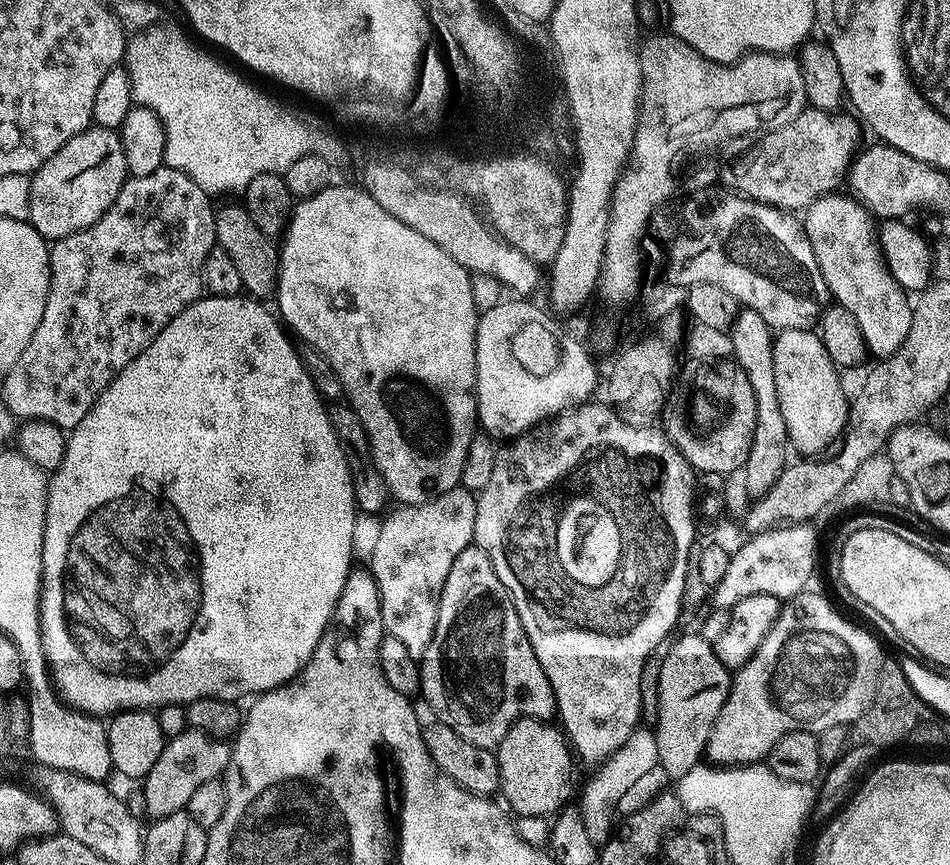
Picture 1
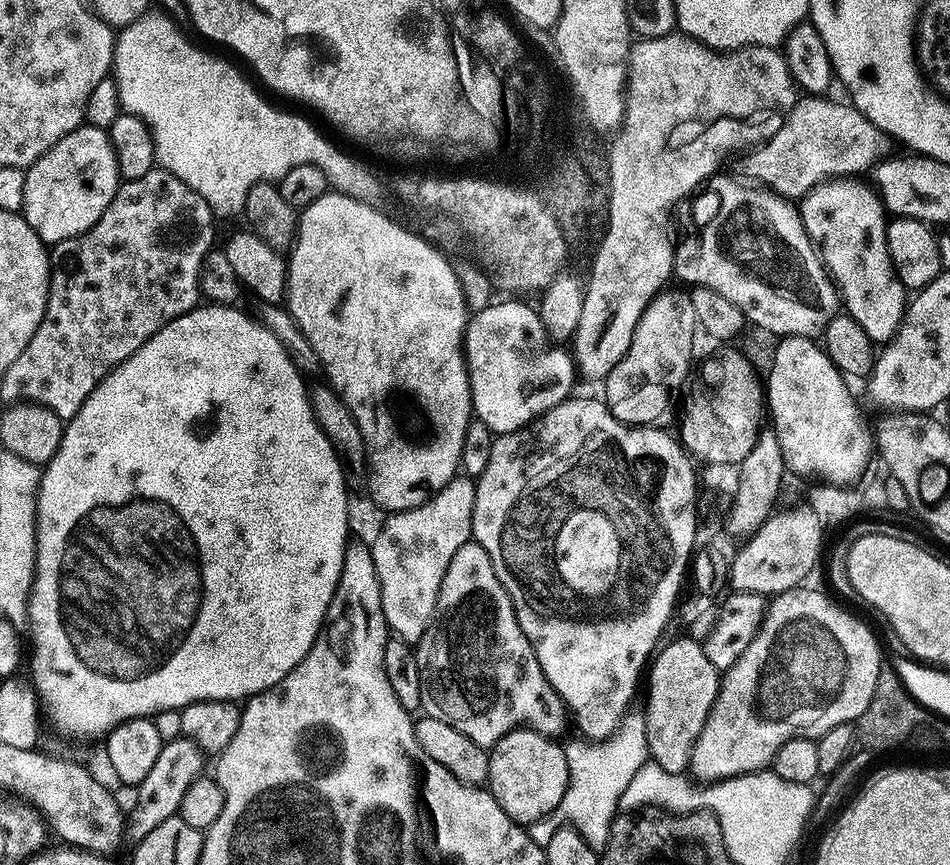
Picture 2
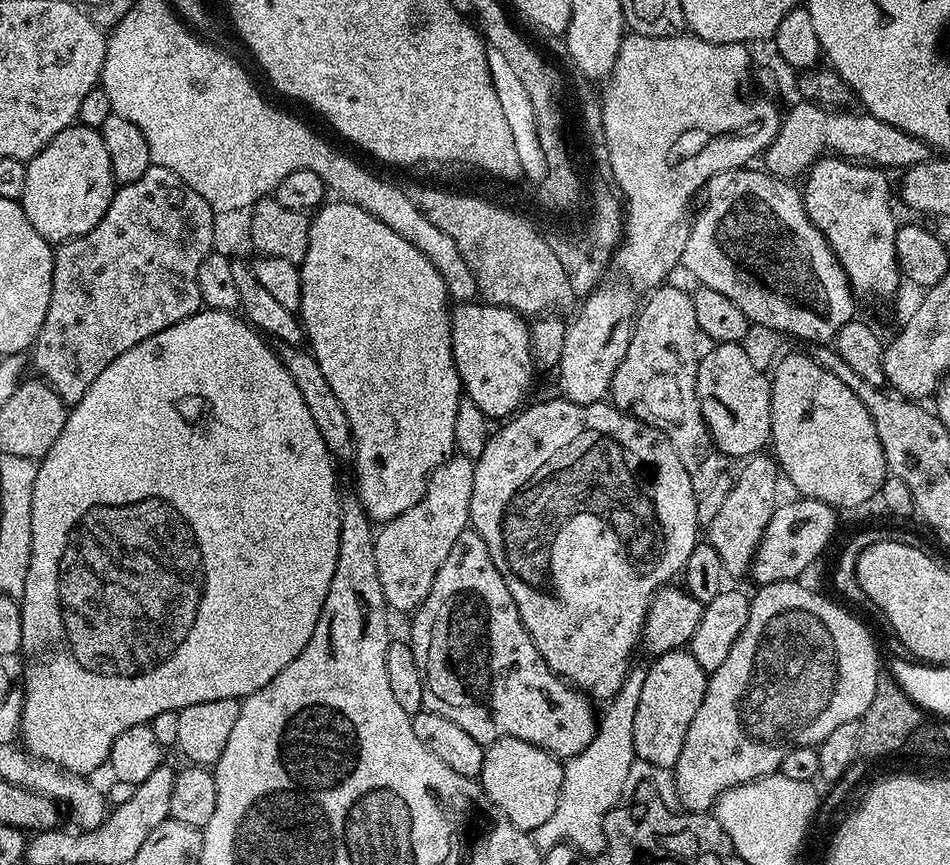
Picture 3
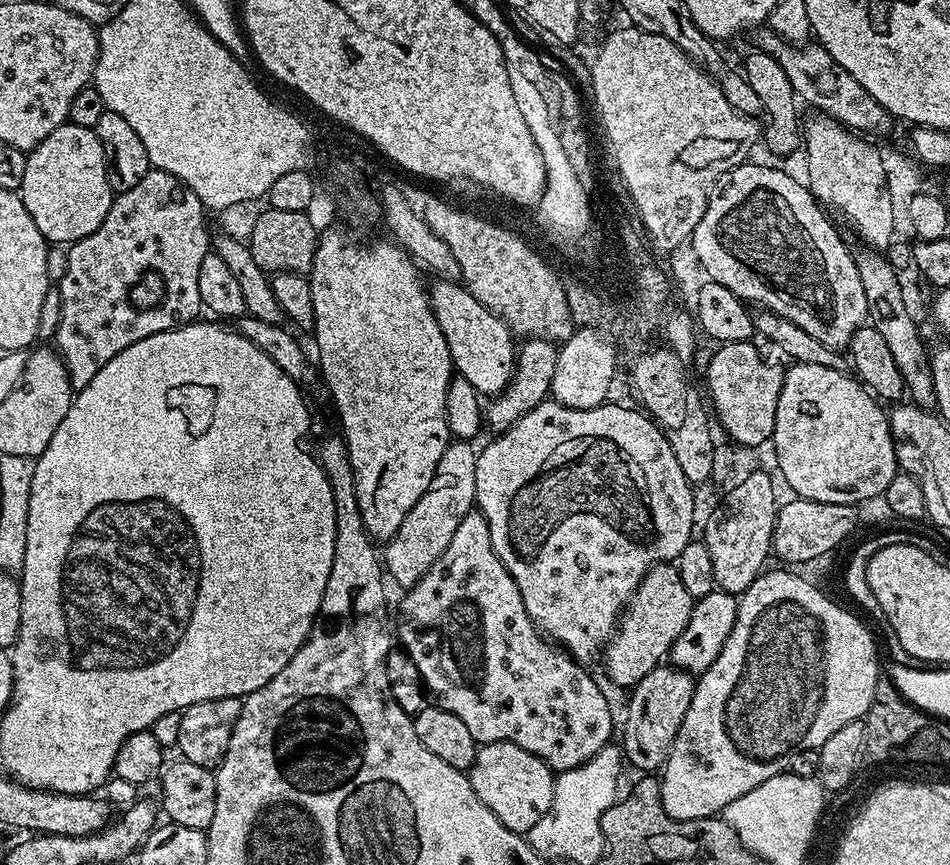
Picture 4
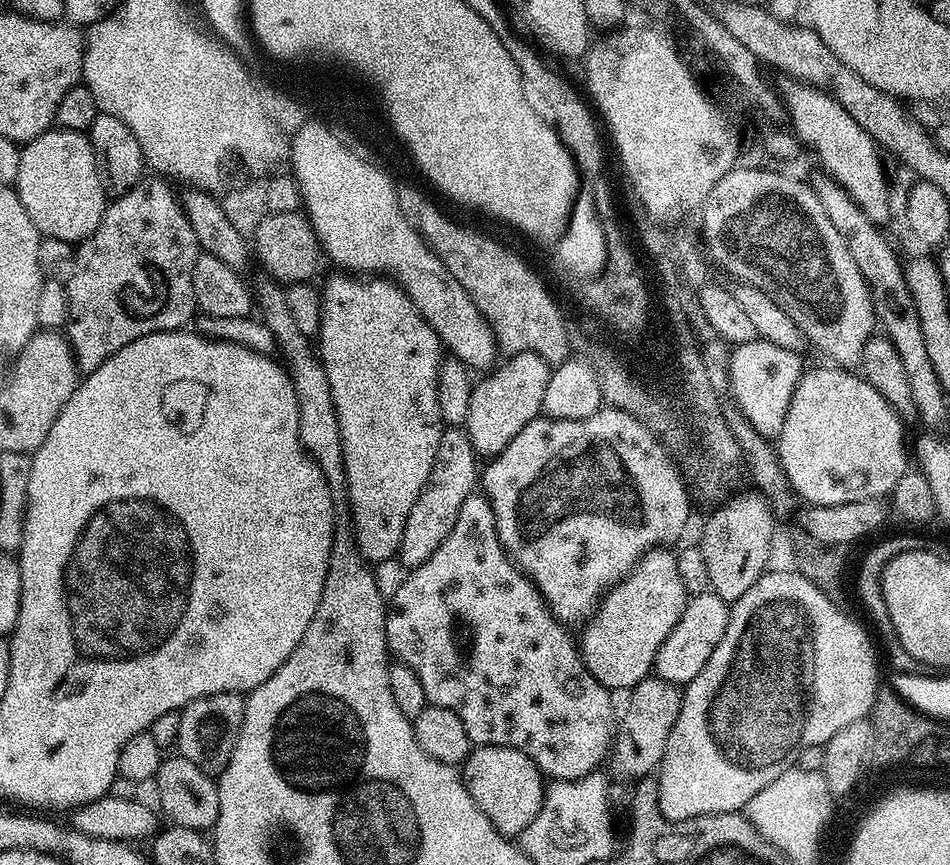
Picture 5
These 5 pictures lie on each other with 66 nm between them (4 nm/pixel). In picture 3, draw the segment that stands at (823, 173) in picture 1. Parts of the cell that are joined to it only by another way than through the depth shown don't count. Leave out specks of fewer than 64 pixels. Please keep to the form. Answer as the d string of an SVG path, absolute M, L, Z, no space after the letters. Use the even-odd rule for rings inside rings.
M799 102L800 104L796 104L793 106L789 112L785 111L783 113L780 129L778 130L778 134L772 140L772 145L770 147L764 149L762 153L762 161L764 160L763 167L767 169L769 173L772 173L775 176L781 178L796 178L792 176L800 176L803 177L805 173L807 173L808 169L812 167L813 164L816 163L817 160L820 159L821 156L825 154L835 154L838 156L842 156L845 158L851 158L857 162L867 162L873 166L879 166L885 170L893 170L892 168L900 168L899 170L907 170L912 168L918 163L922 163L925 160L929 159L930 156L930 146L926 141L922 138L918 138L914 134L910 134L909 132L904 132L900 128L895 128L892 124L887 124L886 122L882 122L878 118L874 118L873 116L869 116L865 114L863 111L857 110L857 112L836 112L840 110L833 110L831 107L825 106L823 104L818 104L815 102Z

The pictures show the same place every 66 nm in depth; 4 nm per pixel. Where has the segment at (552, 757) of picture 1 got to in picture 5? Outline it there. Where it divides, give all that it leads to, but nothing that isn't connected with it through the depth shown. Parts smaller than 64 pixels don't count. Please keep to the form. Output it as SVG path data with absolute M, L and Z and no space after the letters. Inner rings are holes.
M482 744L473 747L462 765L462 779L470 798L506 837L519 837L542 810L546 777L522 750Z

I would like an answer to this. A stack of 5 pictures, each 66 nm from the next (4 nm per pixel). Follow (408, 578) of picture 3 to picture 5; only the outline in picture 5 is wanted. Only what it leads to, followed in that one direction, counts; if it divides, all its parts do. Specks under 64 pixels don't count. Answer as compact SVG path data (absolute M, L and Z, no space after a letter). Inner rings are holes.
M460 426L445 427L442 438L438 442L438 454L434 454L434 466L430 470L430 478L418 494L418 502L410 509L410 518L406 518L406 530L402 530L402 542L398 560L411 570L422 566L442 542L446 542L446 534L454 530L454 522L458 522L458 510L462 510L462 502L474 495L478 488L478 454L470 442L467 432Z

